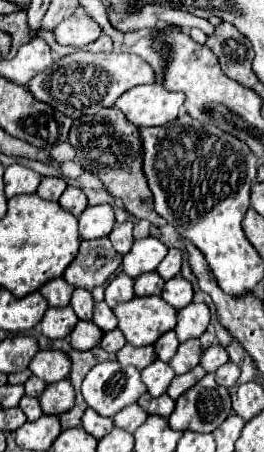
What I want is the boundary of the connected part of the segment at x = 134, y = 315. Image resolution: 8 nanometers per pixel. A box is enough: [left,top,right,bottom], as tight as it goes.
[115,297,177,345]

